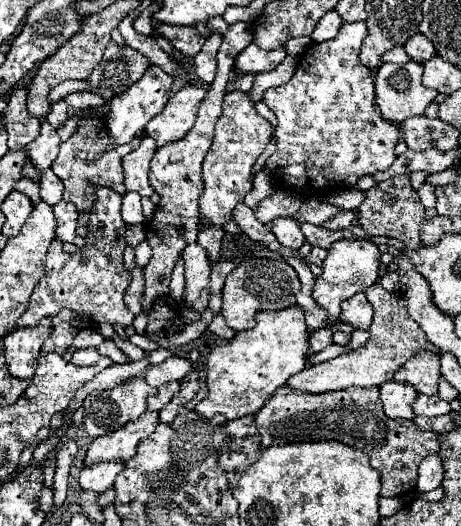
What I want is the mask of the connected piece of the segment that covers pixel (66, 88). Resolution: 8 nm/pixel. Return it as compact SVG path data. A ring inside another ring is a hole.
M85 80L85 82L61 82L61 84L57 84L57 86L51 90L51 102L55 102L55 100L59 100L59 98L63 98L63 96L67 96L67 94L71 94L71 92L77 91L91 92L89 81Z

